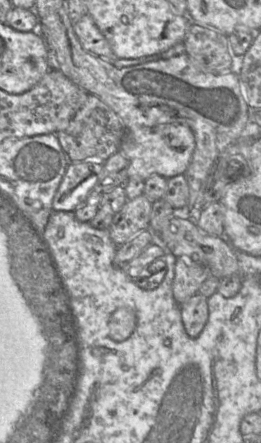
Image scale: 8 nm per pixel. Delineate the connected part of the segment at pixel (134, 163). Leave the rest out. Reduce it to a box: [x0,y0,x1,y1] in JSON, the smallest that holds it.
[118,123,196,180]

